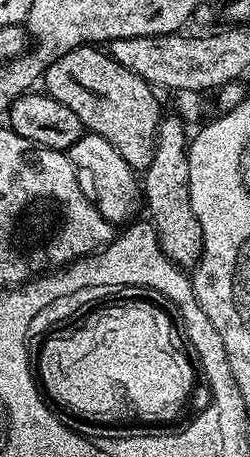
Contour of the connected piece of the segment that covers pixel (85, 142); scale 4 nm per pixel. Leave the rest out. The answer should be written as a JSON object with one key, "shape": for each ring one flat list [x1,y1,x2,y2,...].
{"shape":[[89,131,83,132,82,137,72,143,68,156,76,171,80,191,84,191,84,195,93,201,100,215,104,215,104,219,108,219,111,225,122,227,139,216,144,205,139,174,124,159,124,155,120,155,120,151,108,143,108,139]]}

